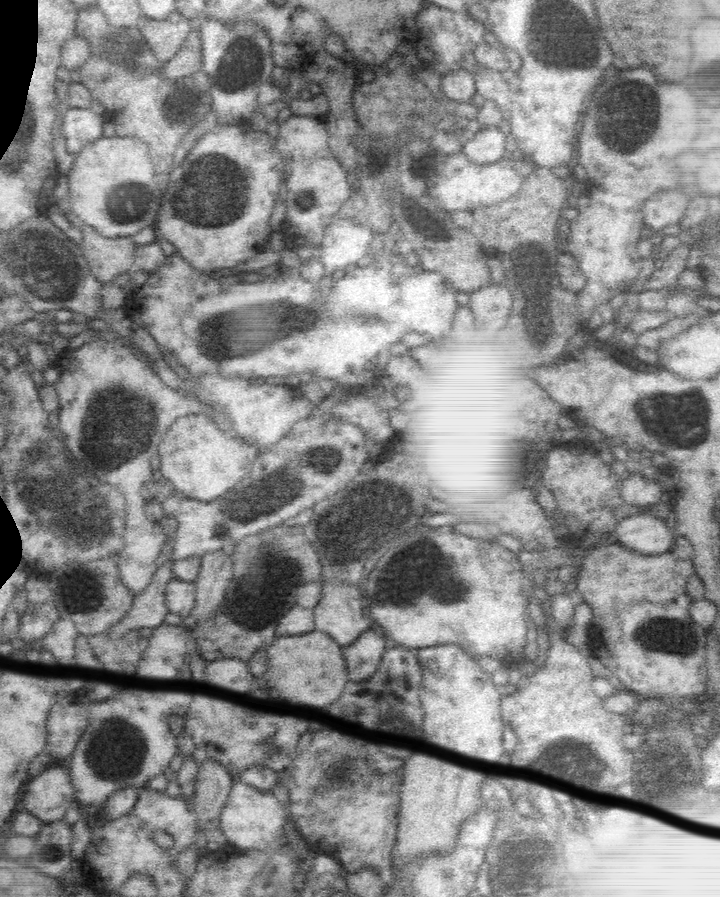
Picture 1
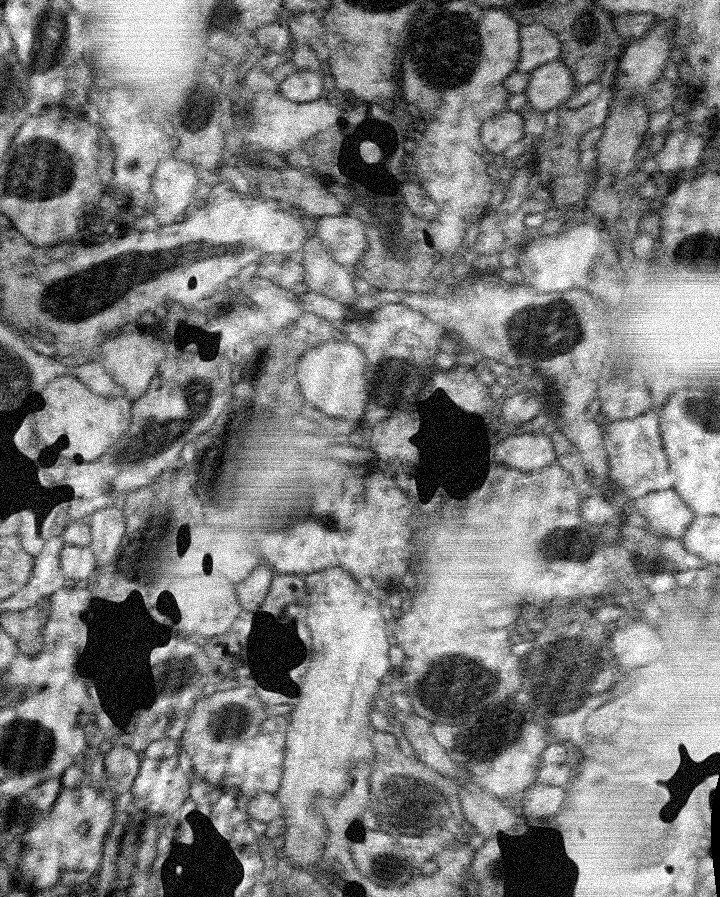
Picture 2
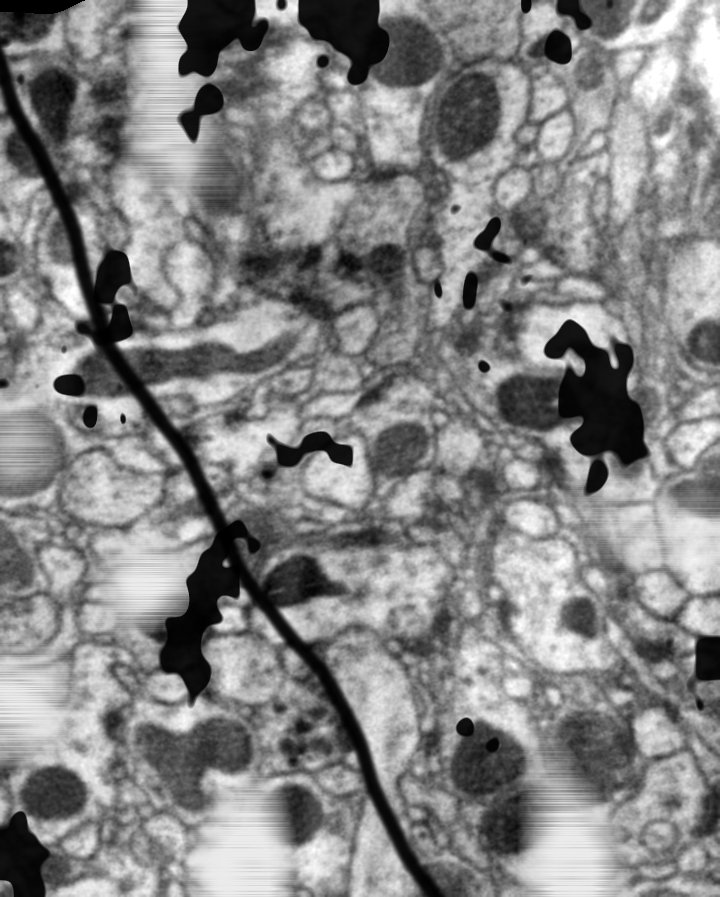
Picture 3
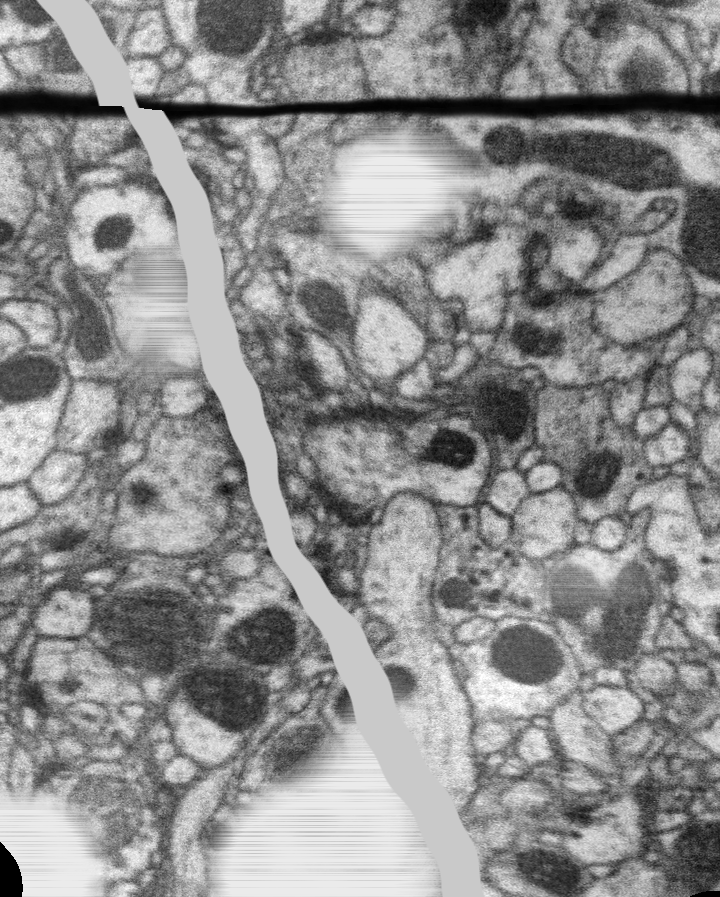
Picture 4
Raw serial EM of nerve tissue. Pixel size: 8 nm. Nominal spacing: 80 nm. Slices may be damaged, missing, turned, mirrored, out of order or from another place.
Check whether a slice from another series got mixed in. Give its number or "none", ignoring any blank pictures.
none

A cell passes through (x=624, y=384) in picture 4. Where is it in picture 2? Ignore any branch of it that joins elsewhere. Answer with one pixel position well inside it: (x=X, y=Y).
(x=108, y=526)

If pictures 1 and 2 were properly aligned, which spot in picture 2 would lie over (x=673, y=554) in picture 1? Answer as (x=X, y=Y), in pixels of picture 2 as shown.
(x=561, y=463)

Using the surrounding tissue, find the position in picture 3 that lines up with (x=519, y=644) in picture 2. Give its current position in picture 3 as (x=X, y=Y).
(x=544, y=721)

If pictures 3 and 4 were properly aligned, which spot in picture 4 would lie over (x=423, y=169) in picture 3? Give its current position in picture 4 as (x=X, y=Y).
(x=277, y=46)

